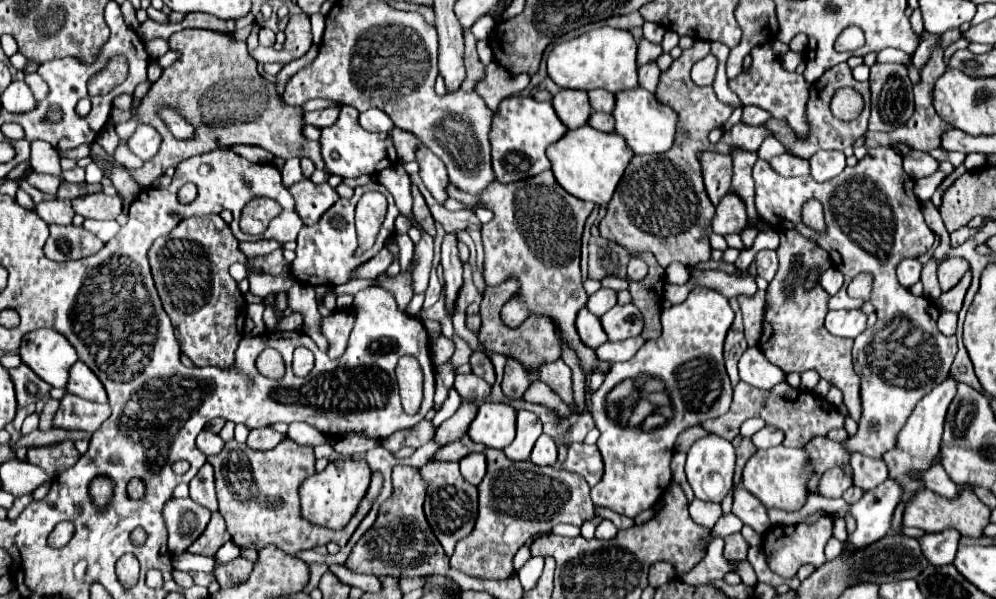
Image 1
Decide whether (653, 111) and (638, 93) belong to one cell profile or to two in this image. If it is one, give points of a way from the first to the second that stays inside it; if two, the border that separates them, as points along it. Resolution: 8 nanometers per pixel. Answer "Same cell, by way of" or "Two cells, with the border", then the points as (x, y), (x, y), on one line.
Same cell, by way of (651, 112)

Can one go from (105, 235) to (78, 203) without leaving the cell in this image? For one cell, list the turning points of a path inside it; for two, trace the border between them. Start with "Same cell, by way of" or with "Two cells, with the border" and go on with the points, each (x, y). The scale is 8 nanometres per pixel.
Two cells, with the border (86, 219), (95, 219), (102, 221), (116, 220)

